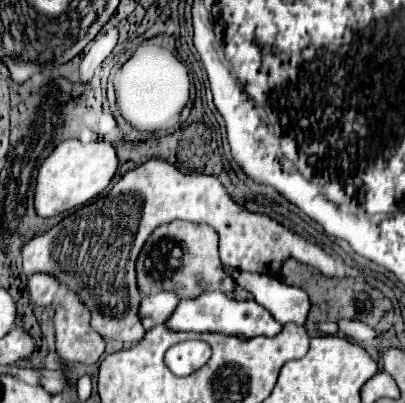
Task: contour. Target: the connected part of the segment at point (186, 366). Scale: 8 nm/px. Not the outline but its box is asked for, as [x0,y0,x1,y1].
[166,341,212,375]

